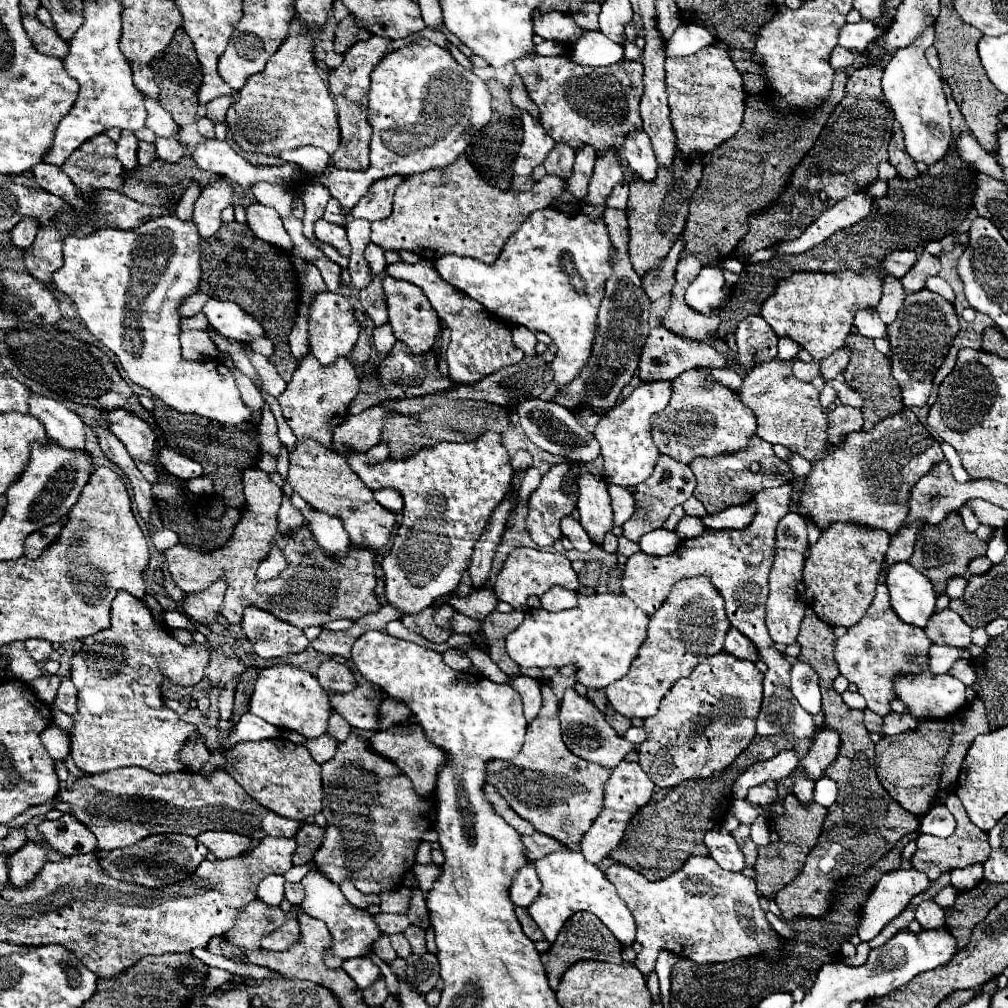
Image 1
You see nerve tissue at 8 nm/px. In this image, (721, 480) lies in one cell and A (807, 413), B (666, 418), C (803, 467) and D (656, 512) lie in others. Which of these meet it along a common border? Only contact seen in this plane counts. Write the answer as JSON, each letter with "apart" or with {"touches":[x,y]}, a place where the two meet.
{"A":{"touches":[764,439]},"B":{"touches":[724,453]},"C":{"touches":[791,469]},"D":{"touches":[694,477]}}

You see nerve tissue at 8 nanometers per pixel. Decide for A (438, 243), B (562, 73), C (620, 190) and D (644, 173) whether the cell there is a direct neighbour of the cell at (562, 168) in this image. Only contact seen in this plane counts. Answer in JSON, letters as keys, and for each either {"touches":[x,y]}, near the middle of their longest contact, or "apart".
{"A":{"touches":[556,176]},"B":{"touches":[566,145]},"C":"apart","D":"apart"}

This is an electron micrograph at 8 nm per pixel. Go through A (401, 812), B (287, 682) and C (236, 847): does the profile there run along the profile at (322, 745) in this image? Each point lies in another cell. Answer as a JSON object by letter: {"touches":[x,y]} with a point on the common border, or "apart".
{"A":{"touches":[332,756]},"B":{"touches":[318,736]},"C":"apart"}

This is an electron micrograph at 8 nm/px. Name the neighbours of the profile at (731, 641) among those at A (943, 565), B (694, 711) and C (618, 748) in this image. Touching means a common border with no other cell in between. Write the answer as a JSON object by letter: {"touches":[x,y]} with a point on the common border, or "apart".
{"A":"apart","B":{"touches":[738,657]},"C":"apart"}

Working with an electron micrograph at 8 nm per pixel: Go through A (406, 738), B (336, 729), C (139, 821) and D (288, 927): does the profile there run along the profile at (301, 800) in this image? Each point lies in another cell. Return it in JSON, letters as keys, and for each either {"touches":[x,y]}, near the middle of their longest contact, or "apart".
{"A":"apart","B":"apart","C":{"touches":[260,803]},"D":"apart"}

